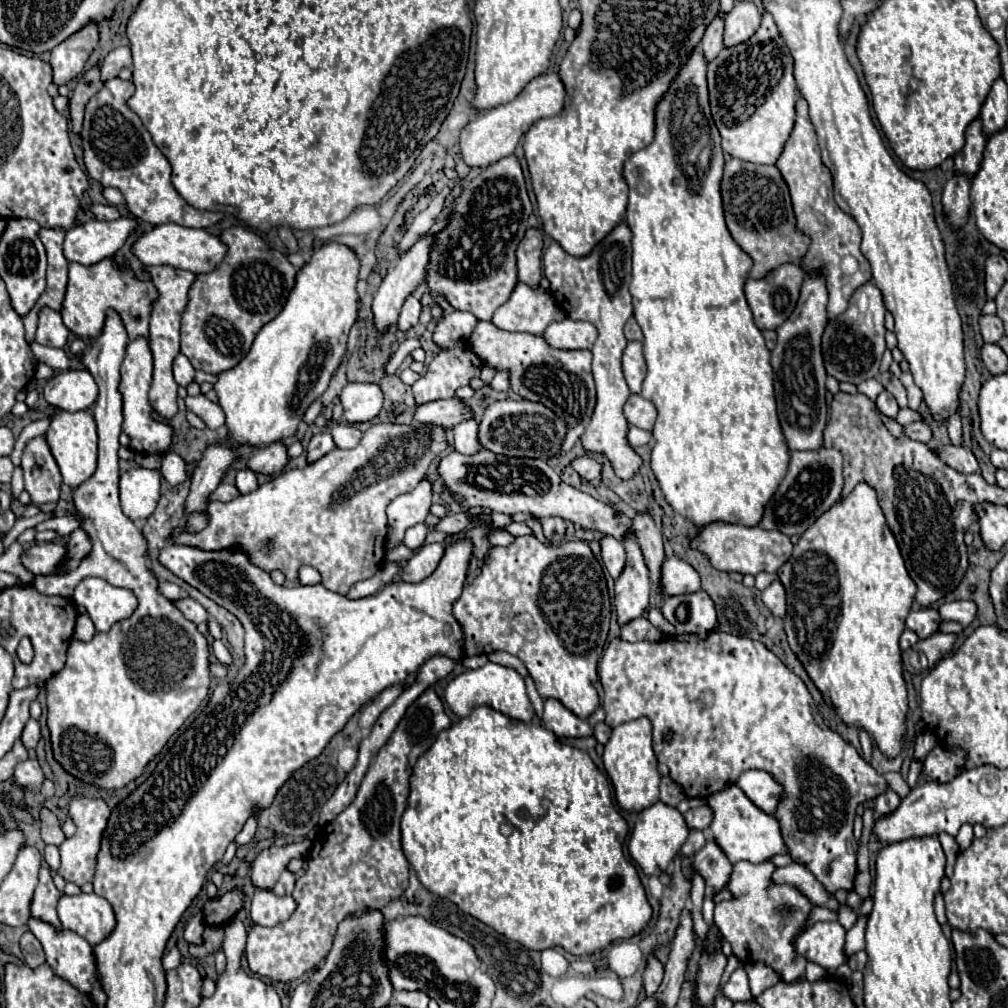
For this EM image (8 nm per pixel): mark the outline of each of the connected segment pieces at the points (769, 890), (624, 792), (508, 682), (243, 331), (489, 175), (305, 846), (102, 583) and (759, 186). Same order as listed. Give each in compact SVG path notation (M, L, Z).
M738 862L734 864L734 872L730 876L730 892L734 900L718 902L714 910L714 922L718 930L726 936L732 944L734 956L742 964L750 962L764 962L774 972L780 974L782 982L804 982L804 968L806 962L794 952L792 938L796 936L798 928L808 918L814 904L800 894L794 886L776 886L772 884L772 870L776 866L770 862Z
M638 718L614 728L602 758L604 758L604 770L610 776L616 792L616 802L622 810L640 812L658 802L660 774L656 770L658 762L652 750L652 722L648 718Z
M486 662L482 668L476 670L466 670L460 676L456 676L448 686L446 686L446 704L452 708L452 712L460 718L468 716L476 706L492 706L494 710L500 710L502 714L522 720L522 722L530 722L534 718L534 708L528 700L526 694L526 686L524 686L524 678L508 666L502 664L494 664L494 662Z
M232 226L222 230L218 238L226 244L228 252L212 272L196 276L188 292L188 304L184 308L180 328L180 352L190 360L196 370L204 370L208 374L220 374L224 370L230 370L248 354L258 330L280 314L296 282L296 268L288 262L288 258L282 254L278 260L272 248L256 232L246 230L244 226Z
M514 154L502 158L480 172L472 182L468 182L454 202L454 216L450 224L438 234L436 246L430 254L428 266L428 288L434 294L444 294L448 302L462 312L472 312L478 320L492 320L492 314L498 306L502 306L518 280L516 274L516 246L524 238L528 228L528 216L532 214L532 202L526 192L524 174Z
M306 838L300 844L286 844L286 846L270 846L262 850L256 860L252 862L252 884L260 890L272 890L278 882L280 874L286 870L288 862L292 858L304 858L308 856L312 842Z
M102 578L82 580L76 586L72 600L78 606L86 608L88 616L96 626L96 632L108 632L112 624L130 618L132 612L138 608L134 592L128 592L124 588L114 588Z
M730 158L722 176L722 204L726 226L736 244L754 260L752 278L762 278L780 264L800 264L808 250L808 236L796 230L788 186L776 166L758 166Z

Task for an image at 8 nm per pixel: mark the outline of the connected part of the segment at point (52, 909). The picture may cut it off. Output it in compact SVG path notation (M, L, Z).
M44 864L40 868L40 882L38 882L34 898L32 898L32 916L46 922L46 924L52 924L58 932L62 930L62 924L56 914L56 906L58 906L60 896L62 896L62 892L58 892L58 888L54 886L50 870Z

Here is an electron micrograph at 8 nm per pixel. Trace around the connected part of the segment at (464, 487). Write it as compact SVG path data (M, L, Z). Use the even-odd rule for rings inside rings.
M482 450L474 456L450 452L440 462L438 474L464 508L486 506L502 514L522 512L536 518L560 516L576 526L582 526L584 530L612 534L618 540L624 538L624 530L632 528L632 520L628 516L620 514L620 518L616 518L616 510L612 510L608 504L562 482L562 478L546 464L544 458L508 458L490 450Z

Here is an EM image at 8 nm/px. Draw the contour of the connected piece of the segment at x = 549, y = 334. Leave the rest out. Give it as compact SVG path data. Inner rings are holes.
M564 318L560 322L552 322L544 332L544 340L558 350L578 350L592 348L596 342L596 328L590 322L574 322Z

